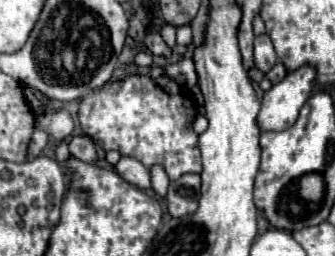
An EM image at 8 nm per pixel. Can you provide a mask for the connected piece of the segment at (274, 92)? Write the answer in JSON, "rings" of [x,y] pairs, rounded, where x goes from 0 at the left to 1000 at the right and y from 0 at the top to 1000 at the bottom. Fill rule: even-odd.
{"rings":[[[901,254],[866,277],[836,324],[824,324],[782,379],[782,426],[770,441],[770,488],[782,512],[860,504],[890,465],[896,418],[931,371],[943,316],[943,270]]]}

